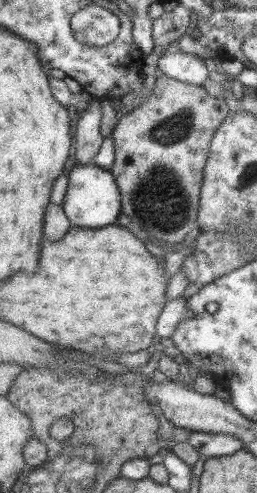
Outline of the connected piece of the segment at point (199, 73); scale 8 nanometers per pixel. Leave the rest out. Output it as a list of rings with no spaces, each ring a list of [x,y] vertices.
[[[168,49],[163,52],[157,60],[157,70],[177,82],[194,86],[201,86],[208,79],[204,60],[180,50]]]

